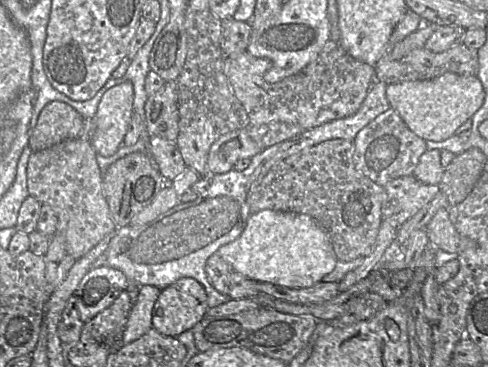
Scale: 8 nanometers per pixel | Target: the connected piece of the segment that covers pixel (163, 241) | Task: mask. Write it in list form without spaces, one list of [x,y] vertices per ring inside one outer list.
[[[375,81],[372,83],[368,94],[361,107],[351,116],[336,119],[319,127],[306,130],[299,136],[276,143],[263,149],[250,159],[249,166],[242,171],[229,171],[217,174],[210,179],[210,186],[205,193],[200,194],[192,202],[181,202],[167,212],[161,214],[154,221],[142,226],[130,226],[118,228],[114,233],[110,245],[106,251],[108,255],[108,266],[122,271],[126,277],[138,287],[151,285],[158,287],[161,291],[168,288],[182,278],[193,278],[203,285],[208,297],[209,308],[214,308],[231,300],[231,297],[218,292],[210,283],[206,274],[206,263],[208,259],[217,254],[218,250],[236,239],[243,233],[247,221],[252,215],[248,204],[249,194],[254,193],[271,168],[281,159],[291,156],[304,148],[308,148],[327,140],[344,139],[353,140],[358,132],[373,121],[377,116],[391,108],[386,97],[387,84]]]

